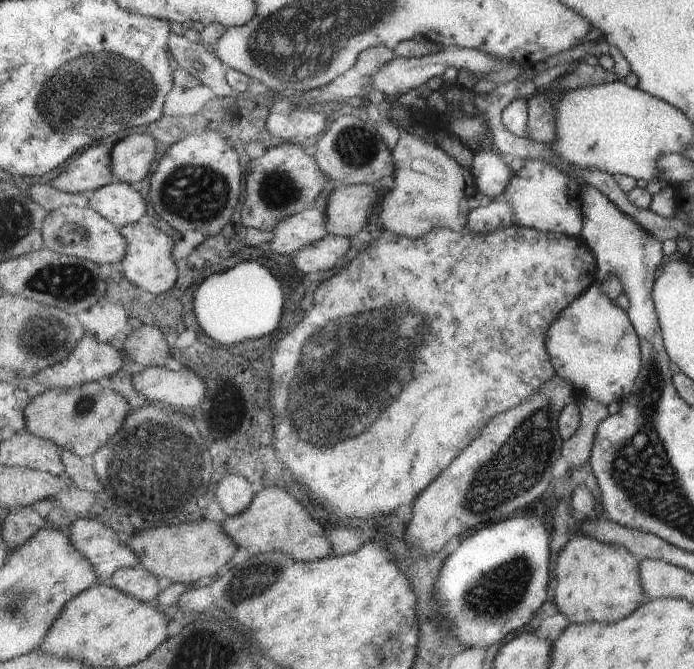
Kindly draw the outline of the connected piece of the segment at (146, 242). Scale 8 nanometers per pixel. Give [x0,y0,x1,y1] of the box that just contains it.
[120,221,177,294]

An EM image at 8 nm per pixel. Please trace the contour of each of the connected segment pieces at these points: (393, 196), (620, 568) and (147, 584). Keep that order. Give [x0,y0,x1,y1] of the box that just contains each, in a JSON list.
[[375,130,478,239],[553,534,645,625],[109,564,158,603]]

